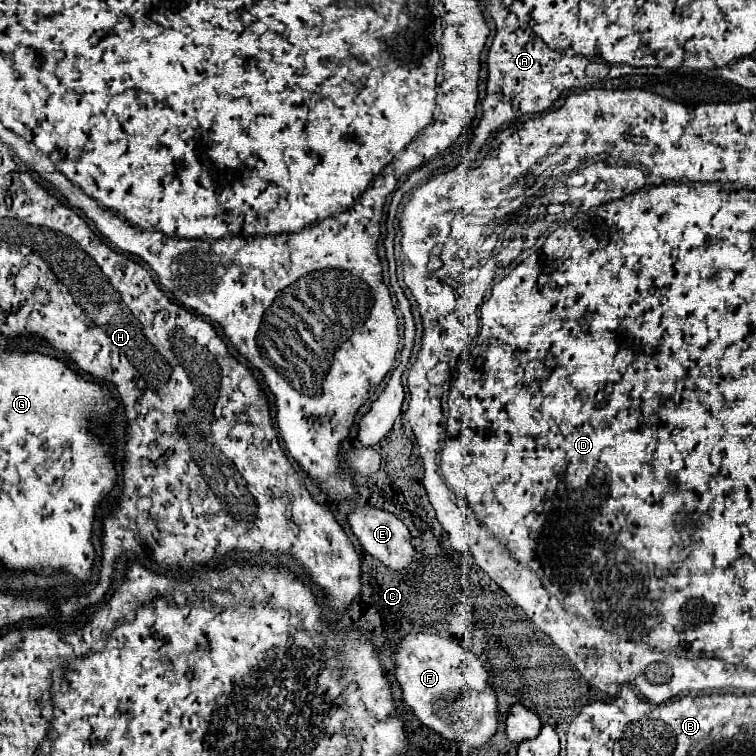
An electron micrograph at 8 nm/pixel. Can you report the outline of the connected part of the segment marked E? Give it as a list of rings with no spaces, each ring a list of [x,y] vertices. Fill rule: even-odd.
[[[365,505],[365,507],[355,509],[347,519],[349,519],[349,525],[351,525],[353,533],[357,535],[357,539],[361,541],[363,549],[369,555],[373,555],[383,565],[387,565],[389,569],[395,569],[395,571],[403,571],[411,565],[413,555],[415,555],[415,549],[411,545],[411,533],[405,527],[405,523],[399,521],[393,513],[387,513],[387,511],[381,511],[377,507]]]

